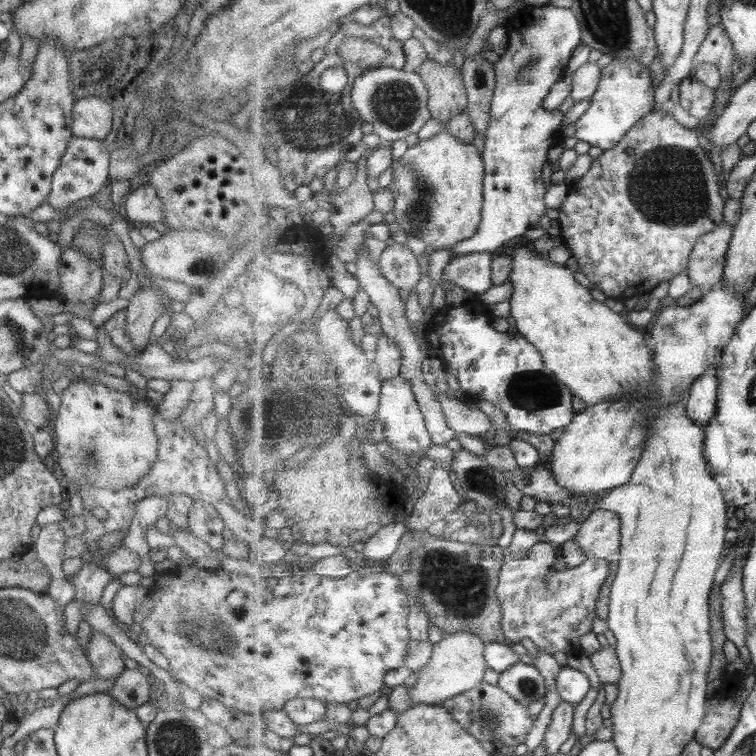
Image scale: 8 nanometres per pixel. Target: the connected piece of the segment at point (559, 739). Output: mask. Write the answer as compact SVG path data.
M563 701L555 710L552 723L544 738L543 746L547 754L554 755L561 752L561 746L573 734L573 718L575 718L575 705Z

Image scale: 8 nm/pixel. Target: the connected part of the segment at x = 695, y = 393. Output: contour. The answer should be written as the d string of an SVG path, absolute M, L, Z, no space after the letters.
M709 372L695 381L691 388L690 398L686 406L689 418L705 428L717 416L717 401L718 378L715 373Z

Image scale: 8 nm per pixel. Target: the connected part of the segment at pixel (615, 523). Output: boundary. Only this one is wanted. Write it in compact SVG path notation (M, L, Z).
M611 510L591 511L574 538L587 558L619 560L622 545L622 518Z

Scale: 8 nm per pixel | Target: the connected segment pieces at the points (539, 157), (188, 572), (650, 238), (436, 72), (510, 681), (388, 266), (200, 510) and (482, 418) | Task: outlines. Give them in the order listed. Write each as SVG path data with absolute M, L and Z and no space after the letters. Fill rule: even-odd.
M550 4L540 7L528 6L518 14L521 22L513 22L513 50L509 50L509 54L502 55L495 62L497 84L492 104L492 117L489 119L485 134L485 149L482 153L486 168L482 221L471 238L453 246L452 256L495 252L505 242L525 236L533 228L540 228L541 217L547 212L545 194L547 194L548 184L543 178L543 166L547 163L549 150L562 138L559 127L564 124L561 121L564 112L559 109L550 111L546 109L544 103L553 86L564 77L565 68L575 48L583 43L583 27L580 19L572 11L572 7L559 8Z
M191 565L182 570L177 567L168 572L155 574L154 586L149 602L152 607L149 615L141 621L140 628L145 642L152 644L168 660L168 671L182 685L196 690L203 699L213 699L219 701L224 707L235 709L249 714L264 714L268 710L283 710L289 701L296 698L313 698L327 704L347 704L355 702L359 698L365 698L369 694L382 692L385 687L385 676L387 672L406 666L409 645L412 642L412 632L409 628L410 619L410 597L401 586L401 579L389 570L373 572L373 570L360 569L349 573L346 577L323 576L309 571L309 576L291 576L291 578L279 578L281 580L281 594L285 600L243 600L238 604L230 603L228 600L207 600L207 598L219 598L219 588L225 592L229 588L235 588L235 582L239 584L237 588L241 590L243 596L255 596L247 592L265 592L267 584L269 588L273 586L273 580L277 577L272 573L269 578L239 578L235 574L229 574L223 570L199 570Z
M652 111L645 115L639 122L623 137L623 140L611 150L604 150L603 153L592 159L590 169L569 187L565 201L558 208L559 224L561 226L561 237L564 244L570 248L572 256L579 264L579 270L591 282L594 288L601 290L603 294L611 299L630 299L649 294L653 288L661 283L671 283L678 275L685 272L690 265L690 258L697 239L725 222L726 201L719 194L719 176L715 172L715 164L709 158L709 152L705 152L699 146L699 132L685 128L675 120L675 116L663 111ZM627 148L632 148L633 153L627 154Z
M427 59L418 72L429 89L432 116L442 123L441 131L445 131L453 115L468 110L463 70L452 63L442 65L435 59Z
M518 662L510 666L499 674L498 685L527 707L546 696L546 680L531 664Z
M387 245L379 258L381 274L389 279L395 288L415 289L421 280L421 266L415 252L407 245Z
M194 499L193 502L185 529L213 550L220 550L227 534L224 522L210 504Z
M441 393L438 399L441 401L442 407L444 408L444 413L447 422L450 424L452 430L455 430L457 434L467 433L468 435L482 438L485 436L485 432L489 432L494 429L489 416L479 409L470 410L465 407L465 404L456 398L450 398L446 393Z

